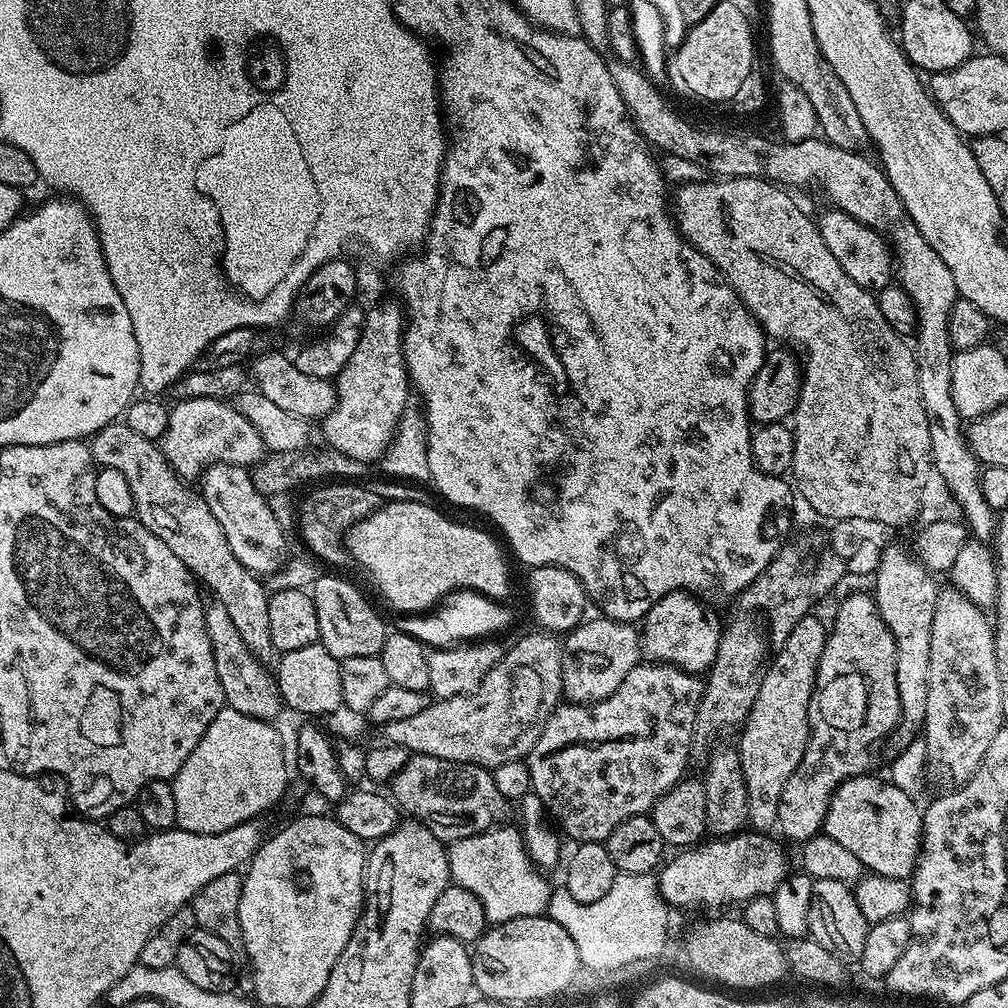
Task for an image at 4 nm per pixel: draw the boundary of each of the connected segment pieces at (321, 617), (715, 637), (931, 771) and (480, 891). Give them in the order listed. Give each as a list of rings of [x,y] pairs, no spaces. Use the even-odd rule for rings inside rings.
[[[320,574],[310,587],[310,595],[318,614],[318,642],[330,650],[336,660],[380,655],[386,635],[384,620],[376,613],[375,606],[350,581],[340,576]]]
[[[671,592],[658,598],[658,602],[654,602],[650,611],[644,615],[642,627],[639,629],[641,653],[649,661],[673,664],[683,672],[707,673],[718,654],[722,624],[708,616],[703,607],[707,608],[690,592]]]
[[[954,586],[947,587],[940,588],[940,593],[936,599],[936,606],[934,608],[934,626],[930,630],[930,671],[926,674],[928,689],[926,690],[926,718],[924,719],[922,729],[922,739],[926,742],[926,758],[928,759],[927,775],[929,777],[933,776],[940,784],[948,784],[944,786],[959,786],[965,784],[978,770],[978,766],[982,762],[982,758],[986,754],[986,750],[990,746],[994,734],[998,734],[998,730],[1005,727],[1006,718],[1002,714],[1002,682],[998,678],[996,633],[994,631],[993,621],[985,612],[985,609],[980,608],[974,602],[970,602],[970,598],[966,598],[966,594],[962,594]]]
[[[497,826],[447,845],[451,883],[470,890],[470,894],[482,902],[484,919],[489,925],[526,915],[545,915],[550,894],[554,891],[553,885],[548,885],[544,877],[547,875],[528,857],[521,829],[508,827]]]

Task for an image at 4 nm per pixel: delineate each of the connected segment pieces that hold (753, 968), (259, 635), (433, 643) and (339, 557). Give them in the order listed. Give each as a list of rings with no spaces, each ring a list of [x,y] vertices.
[[[720,916],[717,920],[700,920],[696,925],[693,926],[692,929],[689,930],[688,933],[684,936],[684,956],[688,959],[688,964],[693,968],[694,971],[697,972],[700,977],[705,981],[711,982],[716,986],[723,986],[728,990],[736,990],[732,988],[768,988],[771,984],[776,984],[780,979],[785,975],[786,977],[789,975],[790,969],[788,966],[788,959],[784,957],[784,948],[781,945],[776,945],[777,941],[773,939],[771,936],[767,936],[766,934],[757,934],[755,930],[750,930],[750,926],[746,926],[743,922],[743,919],[737,918],[736,920],[732,916]]]
[[[113,422],[90,437],[90,447],[92,459],[100,468],[119,470],[126,477],[130,494],[134,494],[135,519],[178,554],[197,581],[216,595],[213,596],[215,603],[226,606],[226,614],[230,614],[246,648],[261,662],[271,661],[274,649],[270,638],[270,593],[265,583],[257,573],[246,570],[246,566],[234,558],[234,550],[230,550],[230,542],[226,542],[226,530],[218,526],[218,518],[214,518],[201,493],[172,469],[159,443],[142,438],[142,434],[130,430],[128,424]]]
[[[454,591],[444,596],[430,615],[406,614],[396,619],[394,626],[397,631],[410,634],[426,646],[437,648],[496,636],[496,633],[513,624],[514,612],[503,601],[491,599],[481,592]]]
[[[324,482],[313,487],[308,497],[300,504],[300,536],[304,539],[304,544],[313,552],[311,555],[317,561],[325,560],[328,564],[349,563],[350,557],[342,543],[344,533],[352,525],[357,524],[362,518],[366,518],[370,513],[375,512],[382,503],[382,497],[376,492],[371,492],[368,488],[363,488],[360,482]]]

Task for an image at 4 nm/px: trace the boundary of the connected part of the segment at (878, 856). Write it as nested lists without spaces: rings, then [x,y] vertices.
[[[876,774],[855,776],[843,780],[837,787],[836,793],[830,798],[824,818],[823,835],[834,838],[834,842],[846,846],[854,858],[864,863],[869,873],[885,876],[891,880],[908,880],[916,869],[920,858],[920,836],[924,833],[924,817],[921,805],[916,805],[913,797],[907,796],[898,786],[894,786],[887,778],[879,780]]]

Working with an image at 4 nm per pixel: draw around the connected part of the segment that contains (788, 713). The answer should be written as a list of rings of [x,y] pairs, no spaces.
[[[816,614],[803,616],[796,623],[786,642],[777,651],[780,653],[776,661],[774,656],[761,675],[758,698],[754,698],[753,706],[756,709],[756,720],[752,720],[752,724],[745,720],[739,733],[738,751],[742,774],[746,778],[746,786],[752,784],[752,792],[756,792],[756,796],[748,799],[748,819],[755,831],[768,834],[773,831],[771,828],[777,827],[778,806],[782,802],[786,782],[790,782],[790,774],[798,770],[798,762],[802,762],[802,754],[806,754],[810,731],[808,707],[812,701],[818,662],[828,641],[828,633],[826,624]]]

